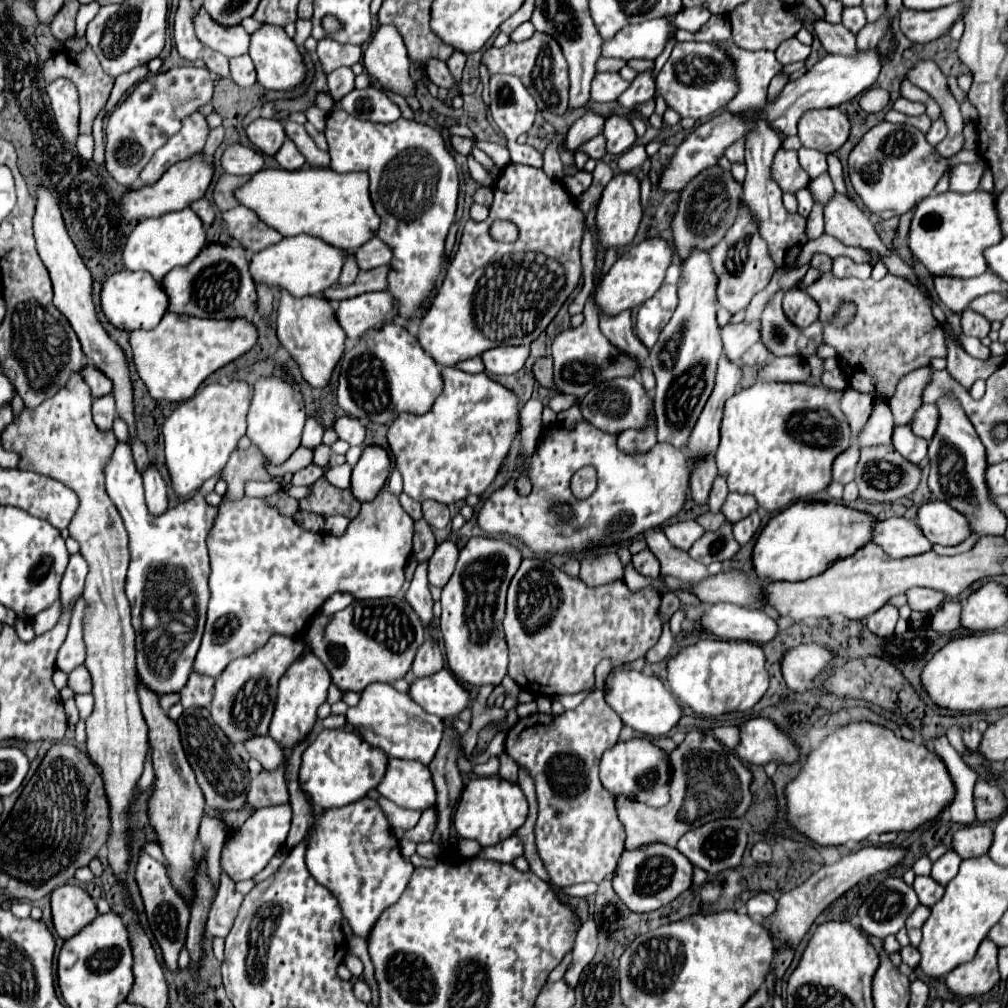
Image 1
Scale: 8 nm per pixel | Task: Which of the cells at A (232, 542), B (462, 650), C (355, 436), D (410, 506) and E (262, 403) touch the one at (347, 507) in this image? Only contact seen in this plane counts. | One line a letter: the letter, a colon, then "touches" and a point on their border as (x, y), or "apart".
A: touches (358, 511)
B: apart
C: apart
D: apart
E: apart

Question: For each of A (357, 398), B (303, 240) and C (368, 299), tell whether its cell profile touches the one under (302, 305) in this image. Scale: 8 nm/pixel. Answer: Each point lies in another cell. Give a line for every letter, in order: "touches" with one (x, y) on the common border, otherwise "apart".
A: touches (342, 355)
B: touches (299, 296)
C: touches (339, 324)

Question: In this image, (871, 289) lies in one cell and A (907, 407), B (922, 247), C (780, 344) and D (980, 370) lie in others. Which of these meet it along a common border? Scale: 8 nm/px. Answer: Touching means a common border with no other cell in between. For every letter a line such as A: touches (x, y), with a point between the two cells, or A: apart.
A: touches (904, 375)
B: apart
C: touches (823, 328)
D: touches (945, 343)

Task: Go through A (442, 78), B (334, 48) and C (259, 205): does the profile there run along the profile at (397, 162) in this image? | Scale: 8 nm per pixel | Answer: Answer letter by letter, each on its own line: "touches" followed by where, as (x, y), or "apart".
A: apart
B: apart
C: touches (369, 191)

